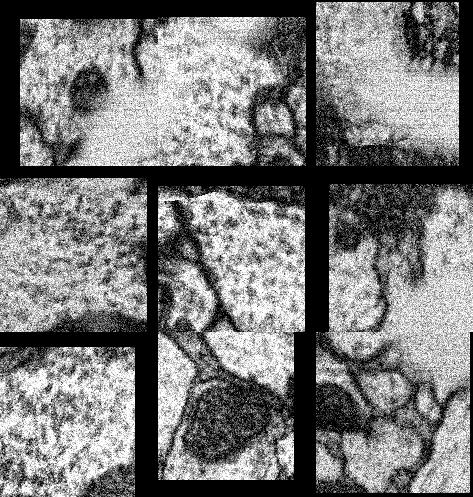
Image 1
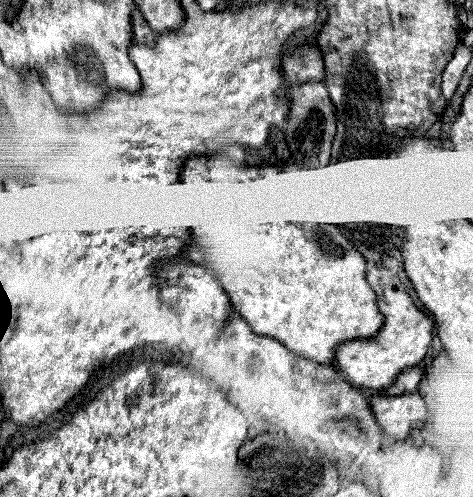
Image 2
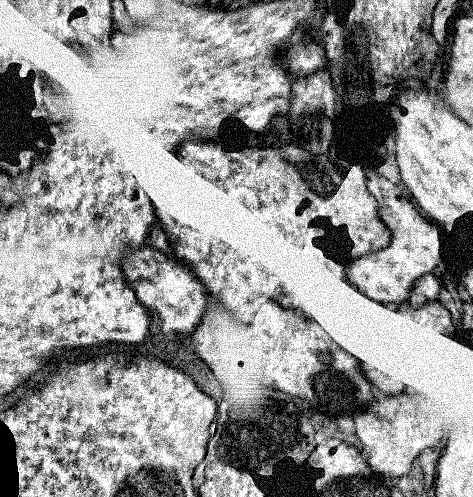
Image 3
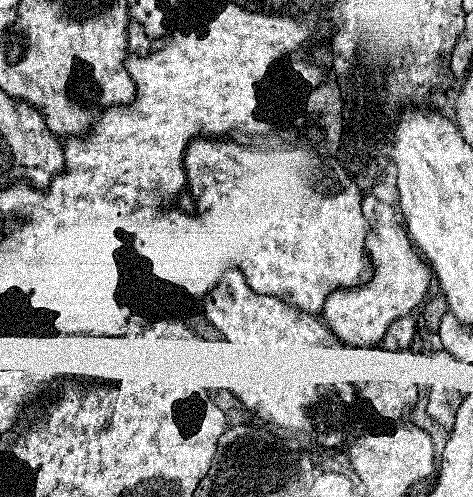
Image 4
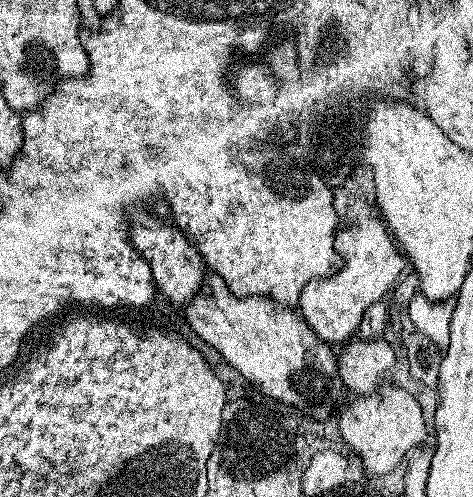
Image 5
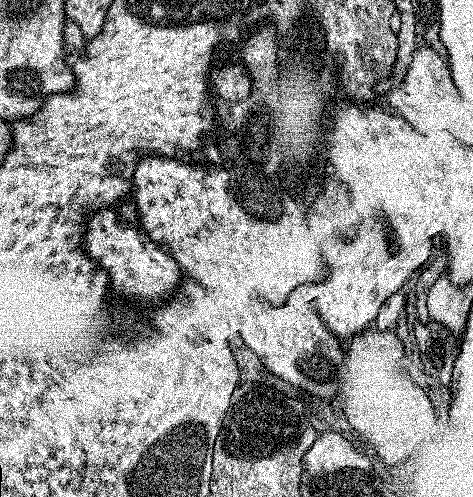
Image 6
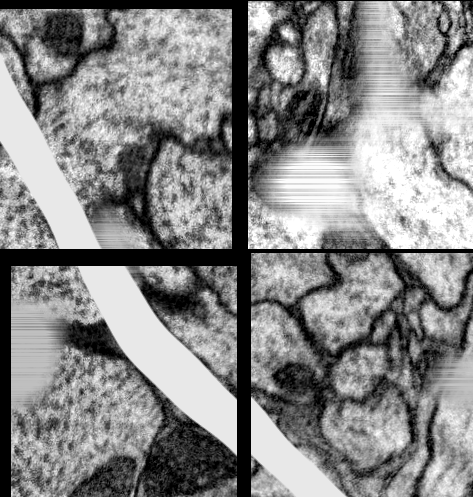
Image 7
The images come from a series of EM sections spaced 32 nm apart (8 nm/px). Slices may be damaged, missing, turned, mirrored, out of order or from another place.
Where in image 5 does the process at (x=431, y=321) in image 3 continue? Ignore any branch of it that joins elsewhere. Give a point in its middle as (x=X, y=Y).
(x=363, y=367)

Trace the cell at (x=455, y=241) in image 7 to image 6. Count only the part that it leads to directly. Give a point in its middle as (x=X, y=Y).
(x=451, y=192)

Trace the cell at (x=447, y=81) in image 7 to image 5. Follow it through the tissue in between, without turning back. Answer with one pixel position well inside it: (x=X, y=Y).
(x=456, y=97)

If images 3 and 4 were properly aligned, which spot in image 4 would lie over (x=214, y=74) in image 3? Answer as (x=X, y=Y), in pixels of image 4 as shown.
(x=230, y=68)

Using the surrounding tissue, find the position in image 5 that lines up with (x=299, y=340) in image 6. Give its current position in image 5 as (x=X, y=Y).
(x=285, y=352)

